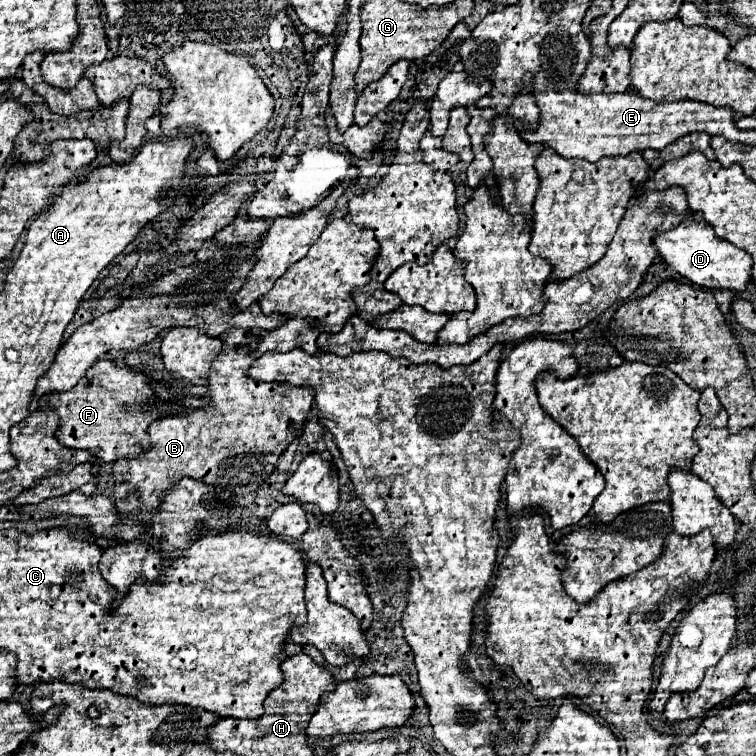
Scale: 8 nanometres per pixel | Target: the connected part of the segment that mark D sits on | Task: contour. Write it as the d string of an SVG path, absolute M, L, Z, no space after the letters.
M686 212L678 226L658 232L652 240L656 252L686 280L702 288L730 288L742 292L750 280L752 256L742 248L716 238L712 226L704 222L700 212Z

